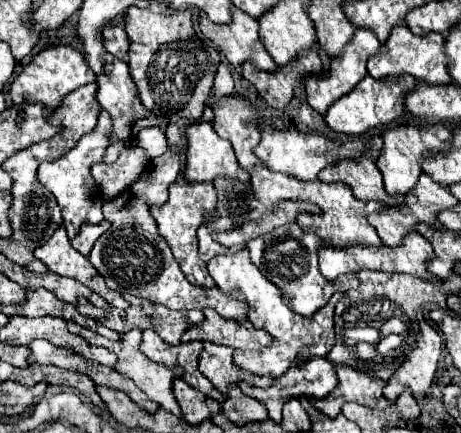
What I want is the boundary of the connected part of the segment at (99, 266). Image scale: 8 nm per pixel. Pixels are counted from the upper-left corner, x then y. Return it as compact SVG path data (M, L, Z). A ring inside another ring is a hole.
M166 151L164 155L150 161L148 173L144 173L144 177L140 177L140 181L132 185L132 189L126 189L124 195L106 201L102 205L102 211L106 221L110 223L110 229L96 239L88 259L112 291L130 293L176 311L206 309L208 291L186 281L168 243L160 235L154 217L148 211L150 205L164 203L168 199L168 187L176 181L178 175L180 153Z

